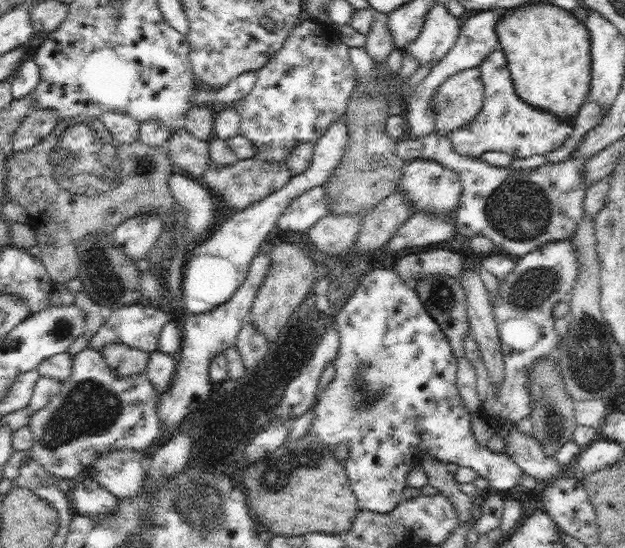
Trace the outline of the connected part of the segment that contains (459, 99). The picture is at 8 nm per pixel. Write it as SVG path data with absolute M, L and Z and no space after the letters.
M470 68L443 82L431 97L437 134L449 135L473 122L481 112L484 86L480 70Z

